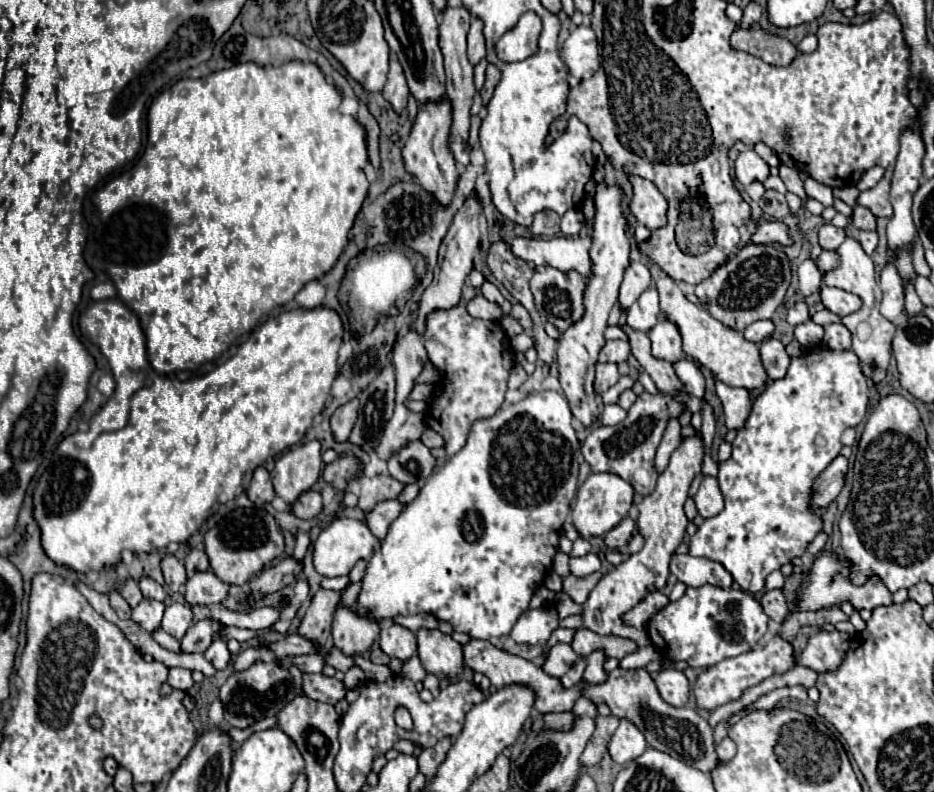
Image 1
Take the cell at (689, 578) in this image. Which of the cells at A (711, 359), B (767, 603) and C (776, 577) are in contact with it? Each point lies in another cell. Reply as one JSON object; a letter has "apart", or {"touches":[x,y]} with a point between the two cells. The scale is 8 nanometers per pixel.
{"A":"apart","B":"apart","C":"apart"}

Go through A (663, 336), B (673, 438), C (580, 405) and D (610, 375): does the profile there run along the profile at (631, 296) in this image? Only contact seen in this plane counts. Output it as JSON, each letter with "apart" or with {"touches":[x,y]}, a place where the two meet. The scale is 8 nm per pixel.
{"A":"apart","B":"apart","C":{"touches":[621,281]},"D":"apart"}

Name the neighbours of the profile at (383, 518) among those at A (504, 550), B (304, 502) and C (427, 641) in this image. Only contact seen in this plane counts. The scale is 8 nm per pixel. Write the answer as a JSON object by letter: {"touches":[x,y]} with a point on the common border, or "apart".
{"A":{"touches":[391,523]},"B":"apart","C":"apart"}

